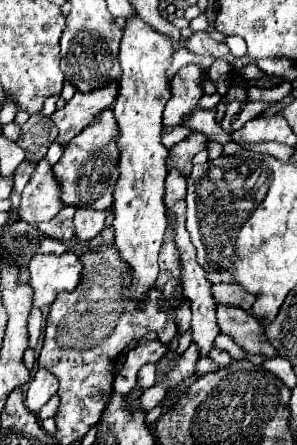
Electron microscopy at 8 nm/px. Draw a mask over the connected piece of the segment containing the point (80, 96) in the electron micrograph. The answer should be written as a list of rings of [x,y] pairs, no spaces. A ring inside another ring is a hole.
[[[105,86],[103,90],[93,90],[93,92],[87,92],[87,94],[77,92],[63,108],[59,108],[59,110],[55,110],[55,112],[51,114],[51,122],[59,128],[59,134],[57,134],[55,142],[59,142],[61,146],[67,146],[91,120],[95,120],[95,116],[97,116],[101,110],[105,110],[107,106],[113,104],[115,96],[117,96],[117,86]]]

